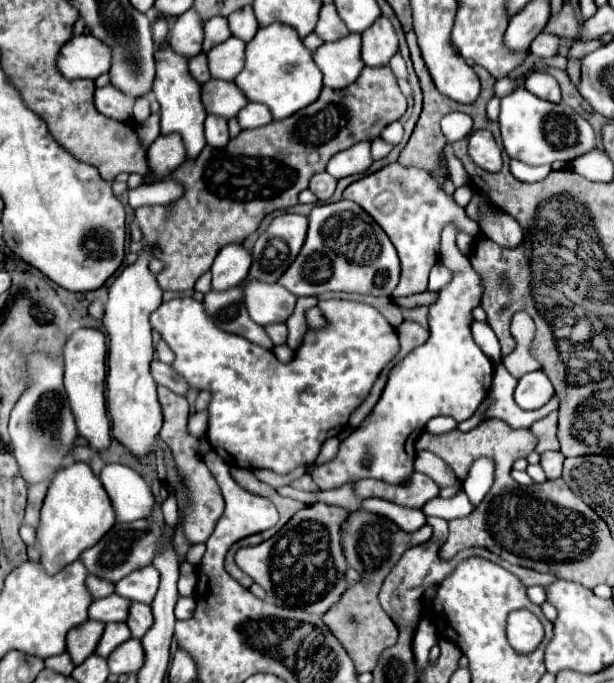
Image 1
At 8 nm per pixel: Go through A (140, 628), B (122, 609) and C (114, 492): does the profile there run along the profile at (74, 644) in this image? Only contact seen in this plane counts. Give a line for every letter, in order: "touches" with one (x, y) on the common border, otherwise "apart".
A: apart
B: touches (97, 620)
C: apart

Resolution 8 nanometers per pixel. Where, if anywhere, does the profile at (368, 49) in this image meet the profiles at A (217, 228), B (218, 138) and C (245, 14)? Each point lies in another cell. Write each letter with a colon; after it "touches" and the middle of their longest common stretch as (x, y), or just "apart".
A: touches (376, 66)
B: apart
C: apart

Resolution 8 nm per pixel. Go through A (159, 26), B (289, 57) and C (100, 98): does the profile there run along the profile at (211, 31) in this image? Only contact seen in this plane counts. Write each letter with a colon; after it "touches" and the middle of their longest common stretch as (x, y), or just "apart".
A: apart
B: apart
C: apart

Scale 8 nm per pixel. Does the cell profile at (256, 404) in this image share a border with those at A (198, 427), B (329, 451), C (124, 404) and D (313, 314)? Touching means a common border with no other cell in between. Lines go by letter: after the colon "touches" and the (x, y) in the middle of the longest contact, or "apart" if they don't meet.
A: touches (207, 420)
B: touches (321, 446)
C: touches (151, 314)
D: touches (325, 319)

